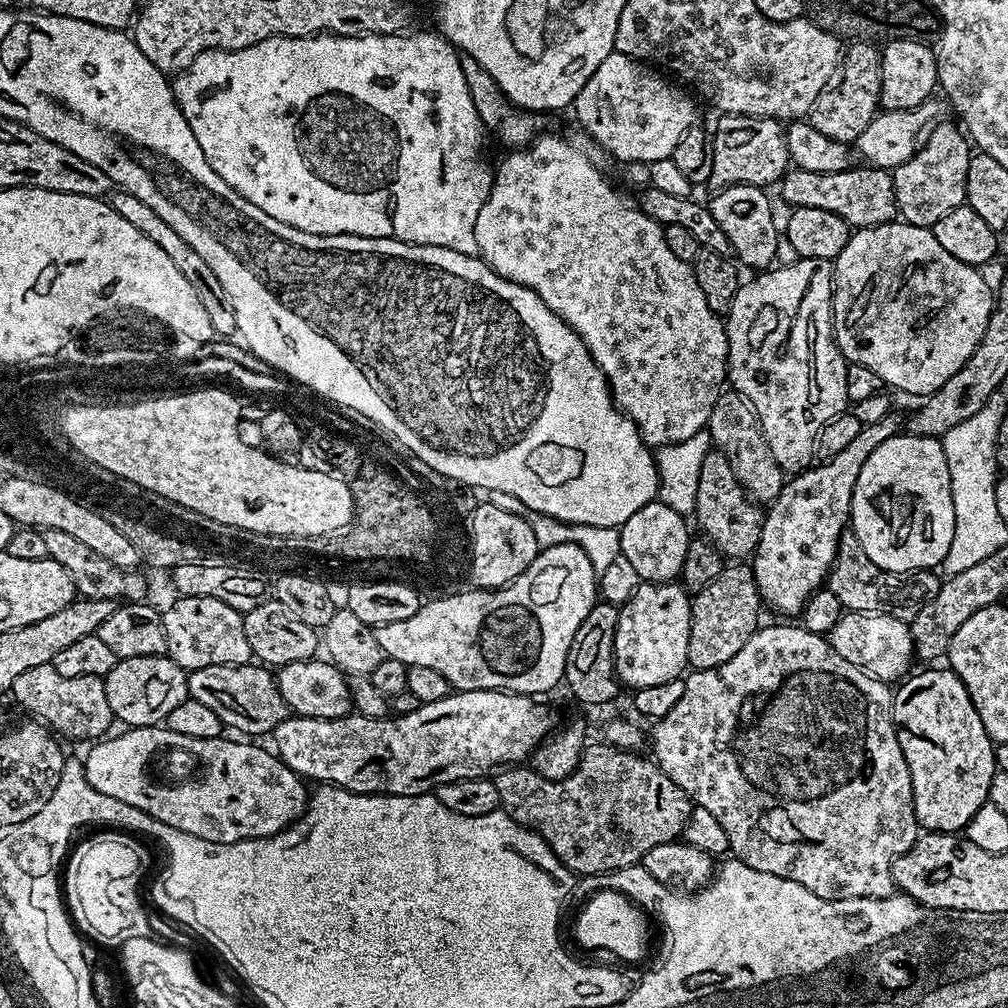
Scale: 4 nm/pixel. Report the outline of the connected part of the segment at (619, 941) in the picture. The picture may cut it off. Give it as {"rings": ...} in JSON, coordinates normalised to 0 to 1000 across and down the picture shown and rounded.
{"rings":[[[599,882],[588,886],[579,897],[569,917],[569,927],[577,939],[599,942],[623,954],[635,951],[642,938],[644,941],[647,931],[644,910],[626,892],[613,884]]]}

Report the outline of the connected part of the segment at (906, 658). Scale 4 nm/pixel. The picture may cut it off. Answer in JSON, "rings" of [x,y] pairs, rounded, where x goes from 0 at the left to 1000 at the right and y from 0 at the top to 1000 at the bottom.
{"rings":[[[838,606],[823,628],[825,643],[861,671],[878,677],[893,677],[902,670],[901,662],[907,659],[905,624],[898,616],[874,607]]]}

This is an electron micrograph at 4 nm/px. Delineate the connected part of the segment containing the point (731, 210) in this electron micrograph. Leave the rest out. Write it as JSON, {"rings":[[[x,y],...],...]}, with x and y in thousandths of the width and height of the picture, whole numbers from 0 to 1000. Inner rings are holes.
{"rings":[[[725,183],[723,187],[715,187],[704,198],[704,205],[708,212],[708,220],[716,224],[716,232],[726,245],[726,254],[735,263],[739,262],[746,268],[758,268],[769,259],[772,240],[775,231],[770,231],[770,218],[766,215],[766,202],[762,199],[763,191],[756,187],[749,187],[743,183]]]}

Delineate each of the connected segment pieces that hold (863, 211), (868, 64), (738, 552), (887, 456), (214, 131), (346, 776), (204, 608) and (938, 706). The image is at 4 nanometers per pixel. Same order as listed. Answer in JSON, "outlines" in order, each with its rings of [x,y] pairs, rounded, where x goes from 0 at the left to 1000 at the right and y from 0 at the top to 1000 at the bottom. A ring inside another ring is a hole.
{"outlines":[[[[843,165],[837,171],[805,171],[787,166],[778,172],[772,188],[782,204],[823,208],[823,212],[831,212],[831,216],[849,228],[886,221],[891,211],[884,170],[879,167],[852,166]]],[[[845,42],[840,45],[839,55],[831,68],[831,78],[824,85],[817,88],[808,101],[808,105],[802,110],[800,116],[802,122],[819,133],[819,137],[830,139],[839,144],[844,144],[852,134],[863,125],[863,121],[869,116],[871,110],[871,92],[873,89],[873,48],[865,42]]],[[[709,446],[696,457],[692,474],[692,498],[688,516],[694,519],[697,535],[703,536],[715,552],[726,558],[745,553],[756,530],[759,505],[739,488],[720,453]]],[[[890,431],[884,433],[859,455],[858,461],[851,470],[849,481],[846,486],[845,506],[843,513],[844,527],[849,529],[851,538],[855,538],[855,546],[859,546],[859,554],[867,558],[880,567],[912,567],[914,565],[929,565],[934,563],[942,546],[942,538],[946,538],[946,490],[942,484],[942,462],[938,460],[938,450],[936,439],[927,433],[903,433],[900,431]]],[[[417,32],[414,36],[269,36],[234,52],[209,48],[207,52],[196,54],[196,58],[170,80],[171,93],[188,129],[192,129],[192,137],[196,137],[204,161],[208,161],[216,177],[225,181],[237,194],[252,200],[256,208],[264,208],[268,216],[304,228],[304,232],[387,236],[404,242],[438,244],[442,248],[454,248],[454,252],[471,254],[470,220],[486,192],[490,171],[476,160],[476,142],[482,131],[470,109],[470,97],[466,97],[462,77],[458,77],[457,53],[439,36],[429,32]]],[[[477,683],[474,685],[466,685],[465,687],[452,685],[435,696],[418,698],[415,704],[411,704],[411,708],[403,708],[402,710],[386,708],[379,714],[361,711],[356,708],[346,708],[339,712],[331,712],[330,714],[290,708],[269,726],[268,734],[274,737],[274,739],[272,739],[272,745],[274,749],[277,750],[279,756],[284,760],[288,760],[288,764],[292,764],[295,770],[305,772],[307,775],[310,773],[313,774],[313,776],[332,778],[333,781],[342,782],[348,786],[364,786],[375,790],[419,790],[428,787],[437,778],[441,778],[442,776],[454,776],[458,772],[483,771],[485,768],[491,767],[494,760],[519,759],[521,755],[527,751],[528,745],[531,744],[539,734],[543,734],[550,725],[548,706],[542,699],[535,698],[536,696],[535,693],[526,690],[518,690],[514,687],[495,687],[494,685],[478,685]]],[[[176,590],[175,596],[168,601],[167,604],[162,604],[163,624],[165,625],[165,641],[167,642],[166,650],[178,663],[184,664],[187,667],[196,665],[200,661],[224,661],[225,659],[245,659],[251,654],[250,646],[248,645],[248,637],[244,637],[244,625],[242,624],[242,613],[239,607],[232,605],[228,601],[224,601],[224,597],[216,597],[216,593],[188,593],[188,591]]],[[[921,661],[910,671],[902,670],[888,684],[885,715],[889,721],[891,740],[895,740],[895,748],[903,764],[909,816],[922,825],[948,827],[959,822],[962,812],[970,808],[975,798],[981,797],[980,785],[990,765],[988,743],[978,728],[978,720],[974,720],[974,712],[970,712],[970,704],[966,704],[966,696],[956,678],[939,662],[929,662],[933,661]]]]}

